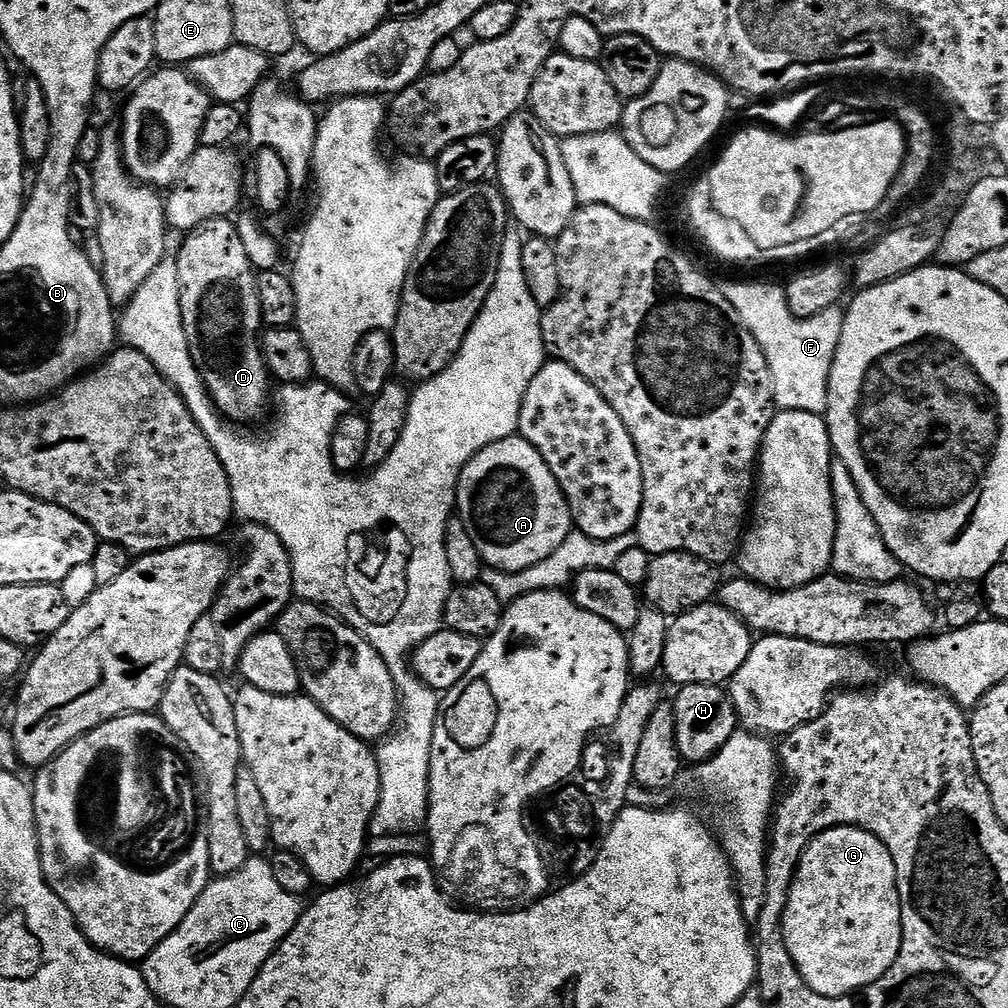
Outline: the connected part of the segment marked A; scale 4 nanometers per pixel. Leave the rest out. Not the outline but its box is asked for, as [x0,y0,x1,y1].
[456,434,574,572]

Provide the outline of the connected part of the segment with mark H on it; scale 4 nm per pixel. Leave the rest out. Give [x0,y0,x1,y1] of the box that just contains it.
[674,684,738,766]

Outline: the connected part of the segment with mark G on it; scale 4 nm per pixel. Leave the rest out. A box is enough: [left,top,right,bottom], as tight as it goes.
[781,828,906,996]

